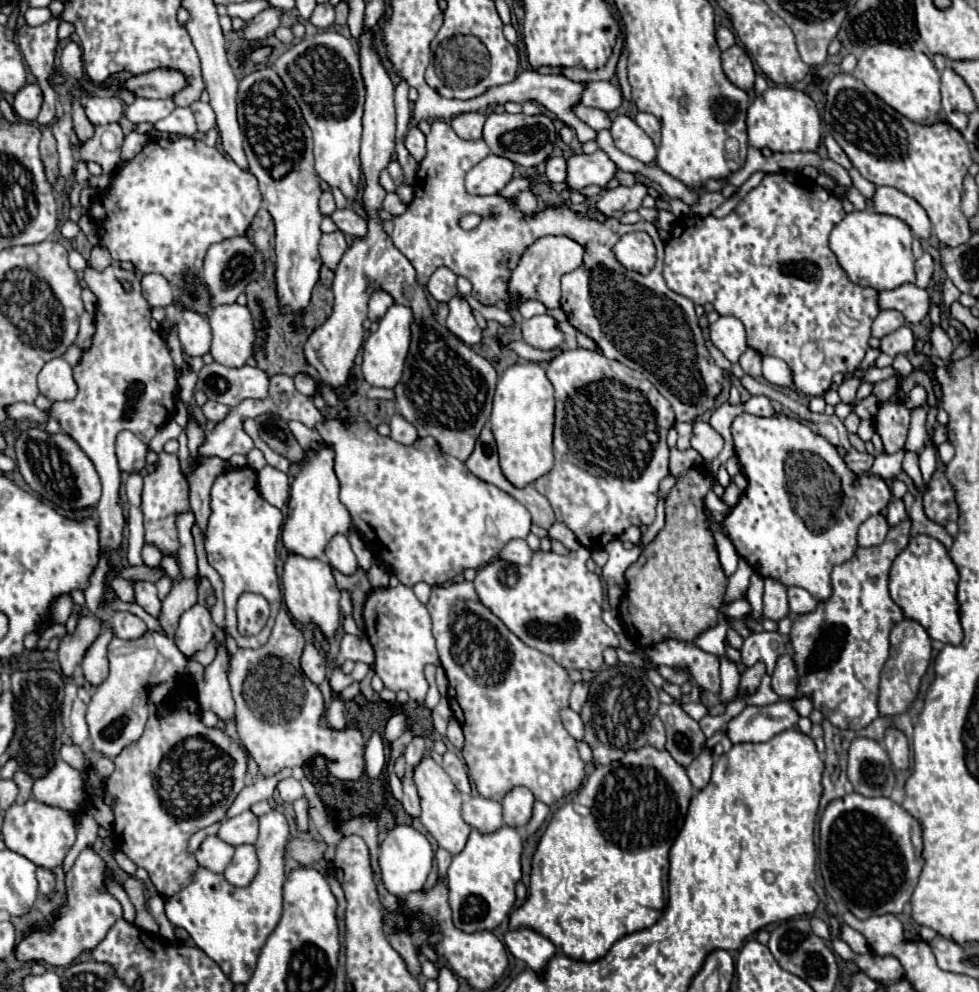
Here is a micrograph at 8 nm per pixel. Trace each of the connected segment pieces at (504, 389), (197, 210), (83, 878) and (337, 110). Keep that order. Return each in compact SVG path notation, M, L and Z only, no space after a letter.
M517 363L509 367L497 381L491 431L497 441L499 467L505 479L515 487L527 487L553 469L553 385L545 371L535 363Z
M161 137L161 139L151 139L141 153L137 153L131 161L123 163L123 167L119 169L119 173L113 175L111 179L111 185L107 191L103 191L91 205L89 213L91 213L91 219L97 223L97 235L99 235L99 243L107 249L111 249L111 257L115 261L129 261L133 263L141 273L161 273L173 287L177 287L177 283L181 283L181 271L199 271L203 267L203 257L209 249L209 245L213 243L219 243L221 239L229 239L229 237L235 237L235 235L243 235L257 209L261 207L261 193L259 193L259 187L257 187L257 179L249 173L249 171L241 171L227 155L223 155L219 149L215 147L207 147L203 141L197 141L197 139L189 139L189 137L175 137L175 139L167 139L167 137Z
M91 847L83 849L65 877L67 901L55 913L51 913L53 921L49 927L31 927L31 931L23 935L23 939L15 947L15 957L19 961L37 961L53 967L67 967L83 951L95 949L121 917L119 901L105 889L109 881L107 871L107 863L103 861L103 857L99 857L99 853L95 853Z
M323 31L315 37L301 39L275 61L289 93L297 99L307 125L313 131L315 171L331 187L339 187L349 201L357 195L361 177L359 145L361 115L365 103L365 85L359 71L359 53L353 43L337 31Z

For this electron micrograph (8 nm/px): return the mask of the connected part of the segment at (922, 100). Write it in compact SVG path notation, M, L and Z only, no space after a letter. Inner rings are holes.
M879 43L863 51L853 75L861 79L867 85L867 89L871 89L879 99L883 99L907 119L921 125L945 121L945 111L941 107L939 95L939 71L925 53L915 53L911 47Z

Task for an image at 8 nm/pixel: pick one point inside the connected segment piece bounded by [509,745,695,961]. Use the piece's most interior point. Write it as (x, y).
(595, 878)

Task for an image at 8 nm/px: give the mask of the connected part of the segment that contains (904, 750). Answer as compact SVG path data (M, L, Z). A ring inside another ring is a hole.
M889 727L885 731L883 747L887 749L887 753L889 753L889 757L897 769L907 769L907 765L909 765L909 743L907 743L907 737L899 729Z

